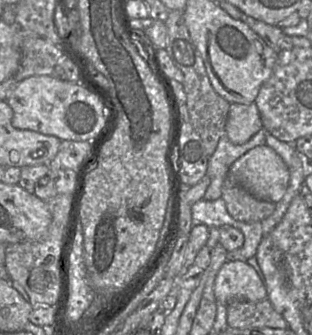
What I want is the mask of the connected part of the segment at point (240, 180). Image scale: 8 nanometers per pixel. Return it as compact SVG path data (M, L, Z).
M269 146L248 150L229 169L227 179L257 199L278 203L289 184L289 170Z

